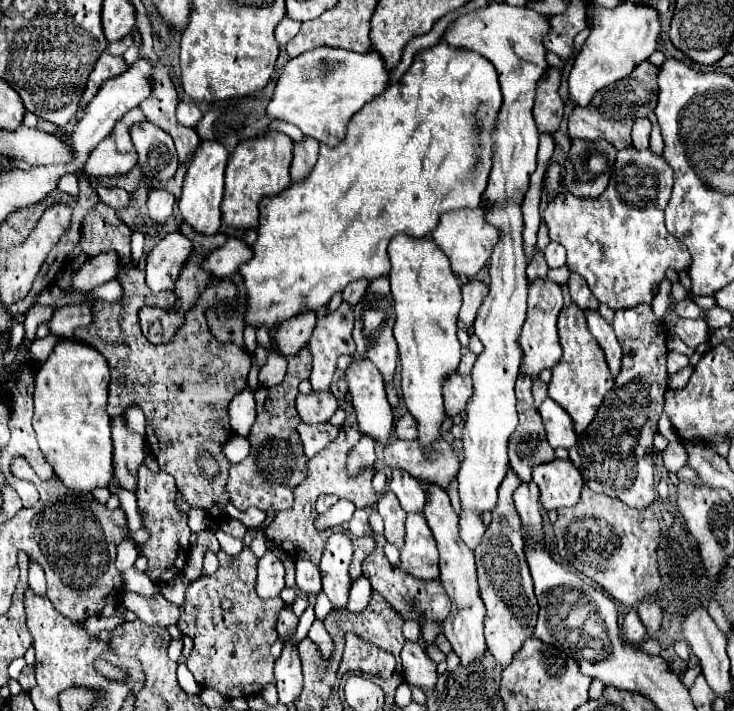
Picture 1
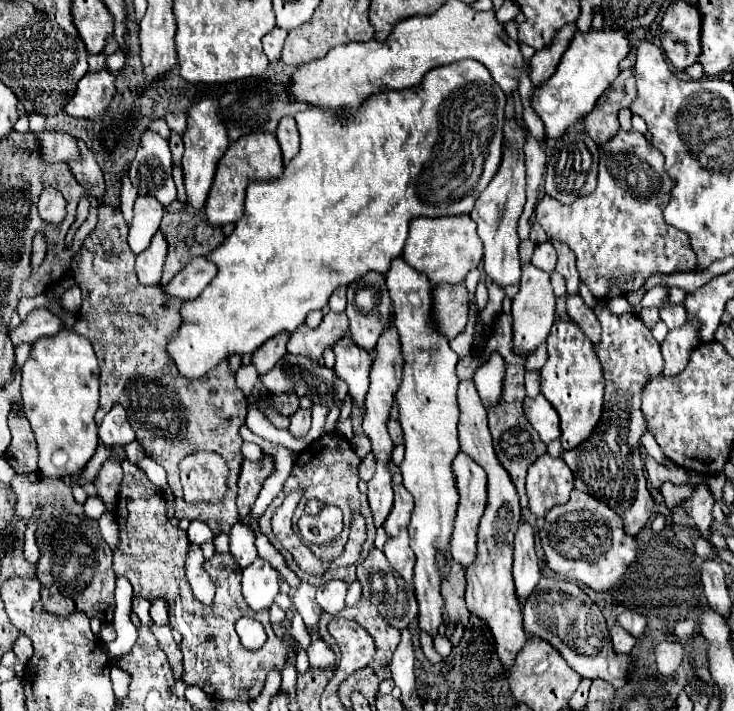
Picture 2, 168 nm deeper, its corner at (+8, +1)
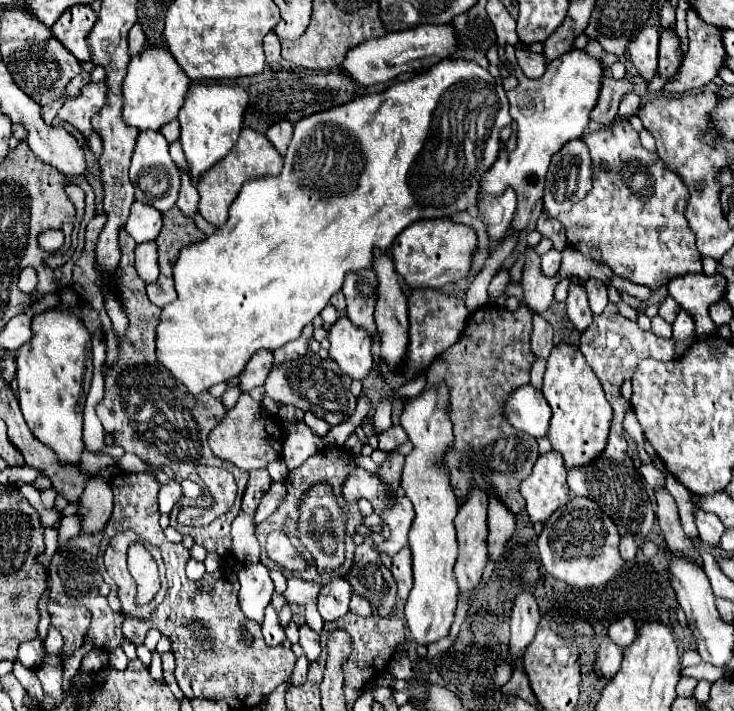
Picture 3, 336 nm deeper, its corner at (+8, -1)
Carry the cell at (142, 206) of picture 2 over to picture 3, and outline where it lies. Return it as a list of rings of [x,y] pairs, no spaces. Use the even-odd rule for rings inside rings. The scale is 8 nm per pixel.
[[[134,201],[124,229],[136,243],[146,243],[146,241],[154,241],[154,237],[160,233],[160,225],[162,225],[162,215],[158,209]]]

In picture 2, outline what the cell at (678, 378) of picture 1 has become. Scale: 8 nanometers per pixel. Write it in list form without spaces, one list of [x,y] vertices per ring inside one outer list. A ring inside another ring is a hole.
[[[686,321],[680,329],[674,329],[666,335],[662,341],[662,355],[664,355],[664,377],[674,377],[682,373],[682,369],[688,365],[690,353],[698,347],[700,339],[690,321]]]

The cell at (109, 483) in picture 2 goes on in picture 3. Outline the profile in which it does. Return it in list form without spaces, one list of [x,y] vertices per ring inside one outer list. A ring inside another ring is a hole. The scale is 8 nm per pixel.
[[[94,475],[88,479],[88,485],[80,497],[80,509],[78,513],[82,515],[82,531],[84,533],[96,533],[102,531],[104,525],[113,511],[113,493],[108,489],[108,479]]]

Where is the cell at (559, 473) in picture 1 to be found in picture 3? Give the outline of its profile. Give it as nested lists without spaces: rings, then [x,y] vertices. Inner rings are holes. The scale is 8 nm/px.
[[[550,451],[546,455],[540,455],[532,473],[522,481],[520,485],[520,493],[526,499],[526,511],[532,523],[546,523],[548,517],[562,507],[568,501],[568,485],[566,485],[566,467],[564,467],[564,459],[560,457],[558,451]]]

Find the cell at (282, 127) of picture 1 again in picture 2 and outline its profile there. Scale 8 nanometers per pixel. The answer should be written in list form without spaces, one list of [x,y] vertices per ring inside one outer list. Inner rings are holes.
[[[474,59],[456,61],[452,65],[436,67],[424,75],[422,83],[404,91],[382,91],[374,97],[368,97],[360,105],[358,111],[340,111],[342,117],[338,117],[336,111],[328,109],[308,109],[302,113],[296,113],[296,125],[300,131],[300,151],[298,155],[284,165],[284,173],[278,179],[272,181],[250,181],[246,189],[246,207],[244,215],[238,219],[234,231],[218,245],[214,251],[206,255],[208,261],[216,265],[216,277],[208,283],[208,287],[192,301],[184,301],[180,307],[182,325],[174,331],[174,335],[168,339],[166,353],[174,361],[176,369],[184,379],[200,379],[210,369],[218,367],[220,361],[228,359],[230,355],[242,355],[242,353],[254,353],[264,341],[280,335],[280,333],[294,333],[296,327],[300,327],[306,321],[306,315],[314,309],[322,309],[332,291],[342,285],[350,285],[358,277],[366,275],[368,271],[386,273],[390,269],[390,261],[400,257],[400,251],[404,247],[404,239],[408,237],[408,225],[414,217],[440,217],[440,215],[460,215],[470,213],[474,209],[474,203],[482,189],[488,187],[492,177],[496,175],[500,161],[502,161],[502,143],[504,143],[504,107],[506,107],[506,95],[500,89],[500,85],[492,79],[492,75],[486,71],[482,63],[476,63]]]

